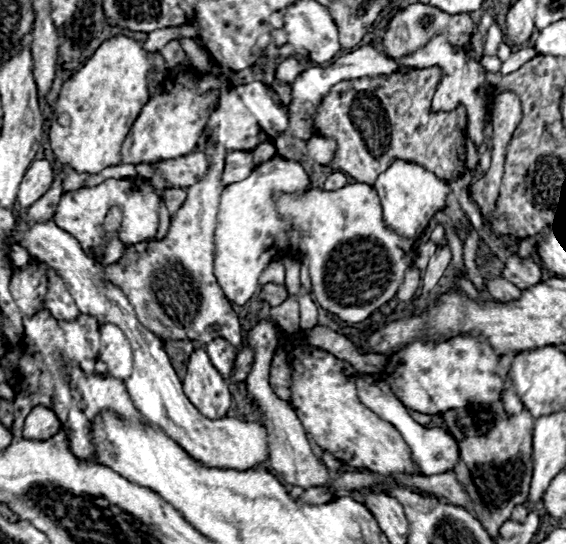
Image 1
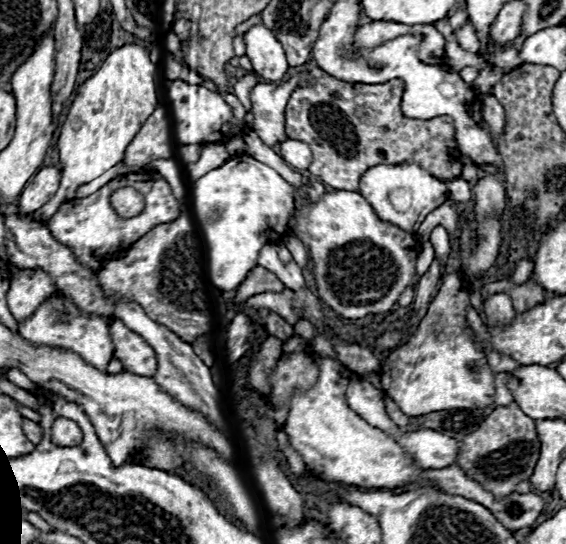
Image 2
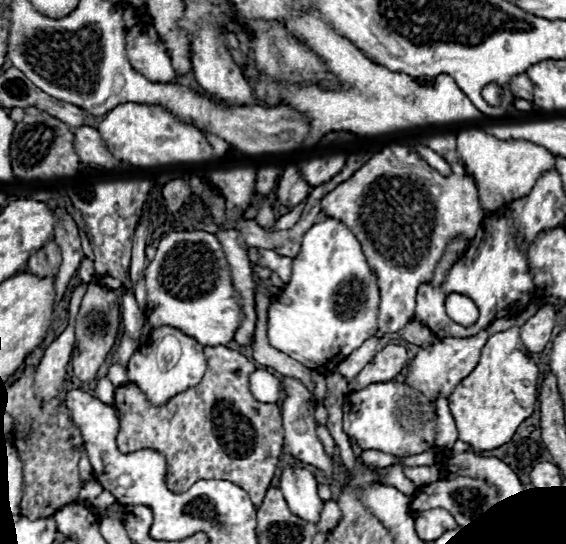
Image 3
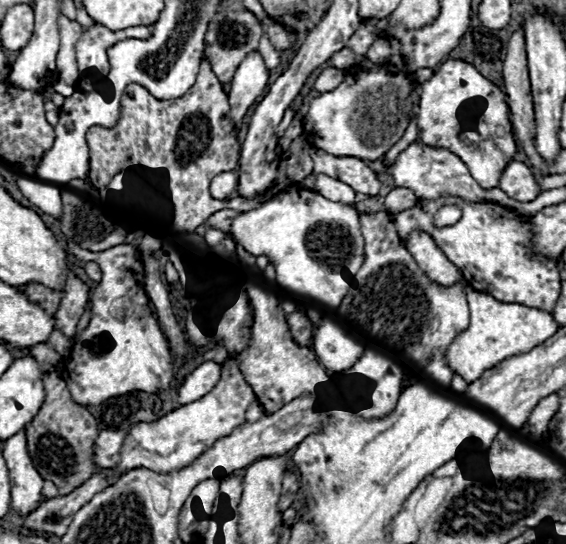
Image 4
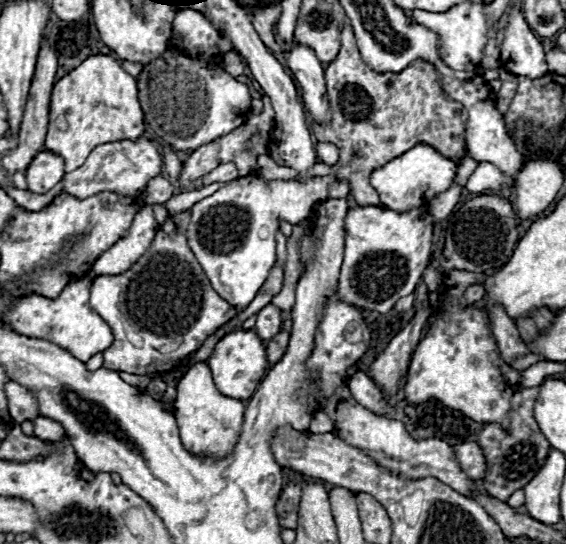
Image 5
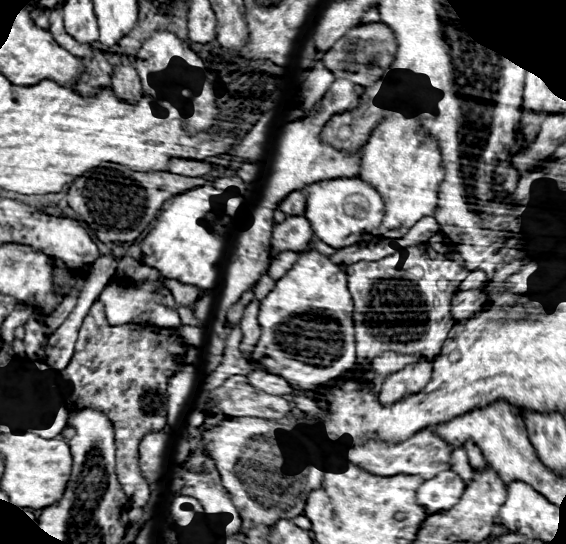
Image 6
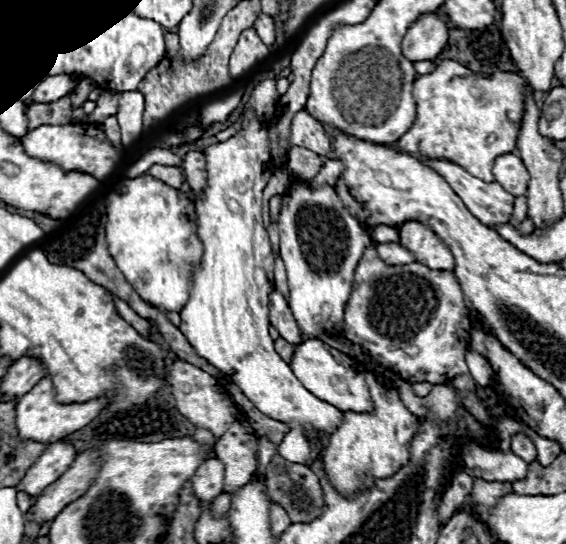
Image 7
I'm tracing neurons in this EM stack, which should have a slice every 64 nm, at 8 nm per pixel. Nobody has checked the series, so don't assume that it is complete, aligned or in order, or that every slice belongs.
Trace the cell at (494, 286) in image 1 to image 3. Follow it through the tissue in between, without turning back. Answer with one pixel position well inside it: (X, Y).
(66, 235)

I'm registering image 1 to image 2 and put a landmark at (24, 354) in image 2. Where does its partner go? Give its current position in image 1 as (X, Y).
(23, 341)

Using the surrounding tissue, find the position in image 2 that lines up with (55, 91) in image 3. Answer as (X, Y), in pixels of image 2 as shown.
(470, 504)

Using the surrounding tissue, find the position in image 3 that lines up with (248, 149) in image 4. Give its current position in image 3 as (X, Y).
(289, 416)

